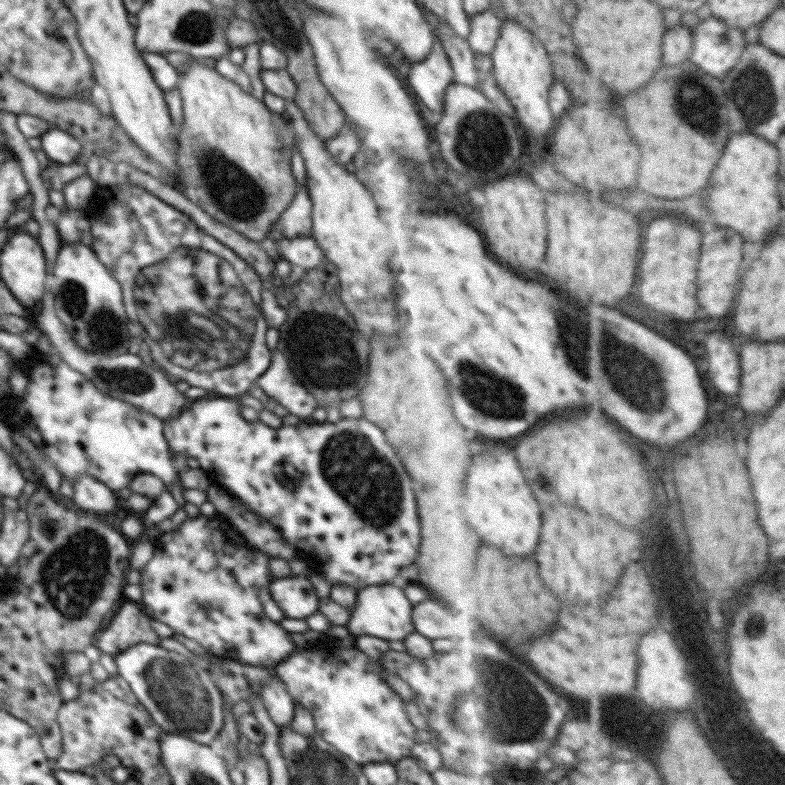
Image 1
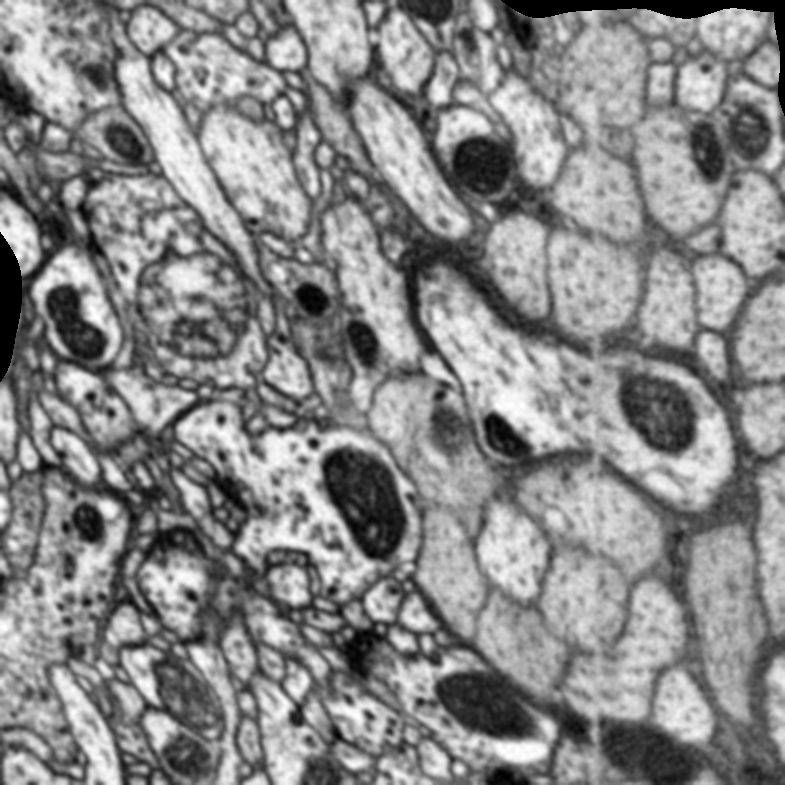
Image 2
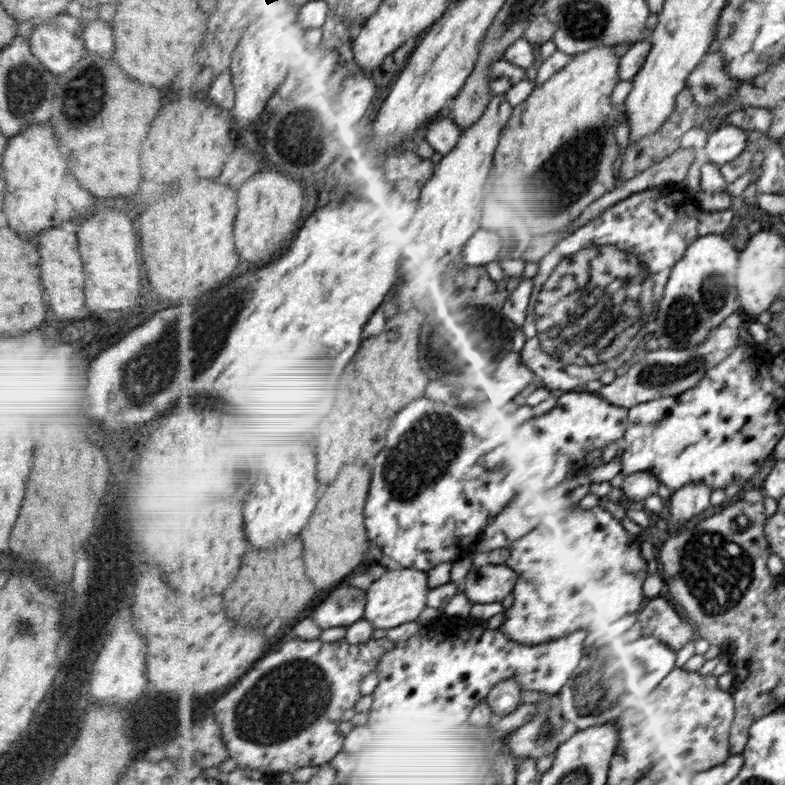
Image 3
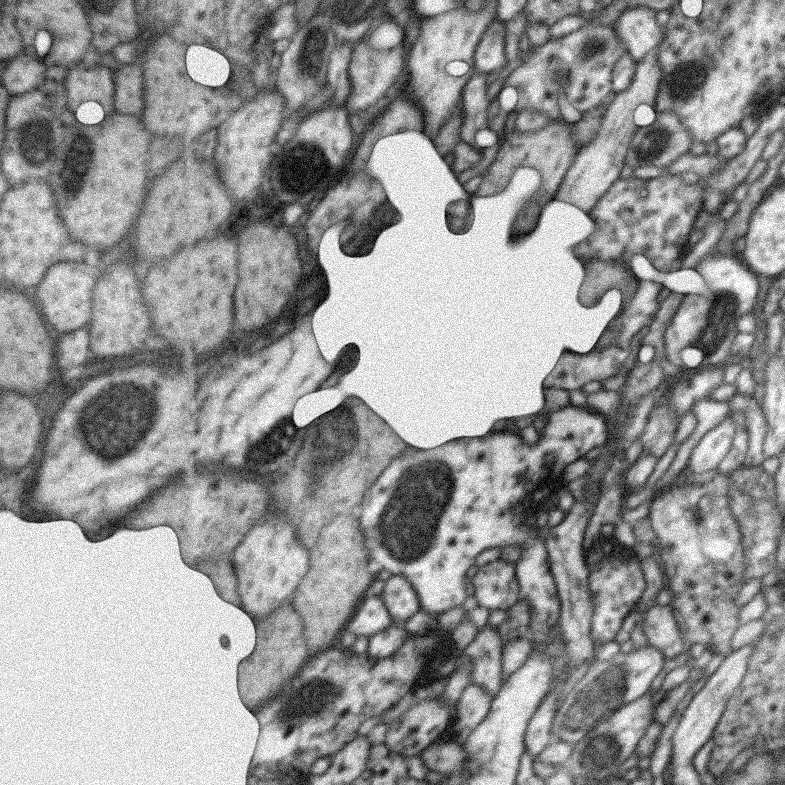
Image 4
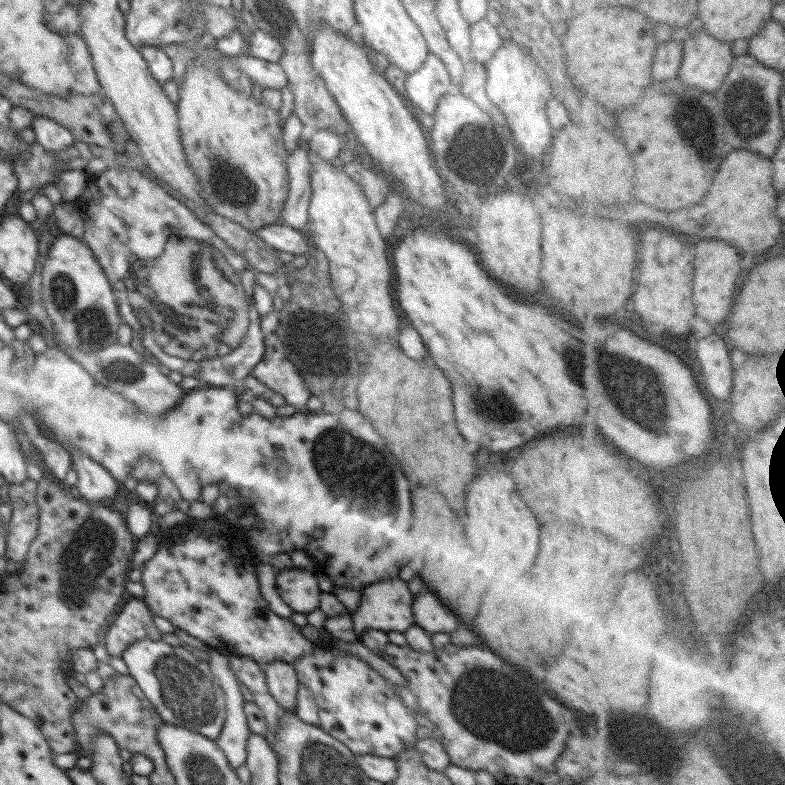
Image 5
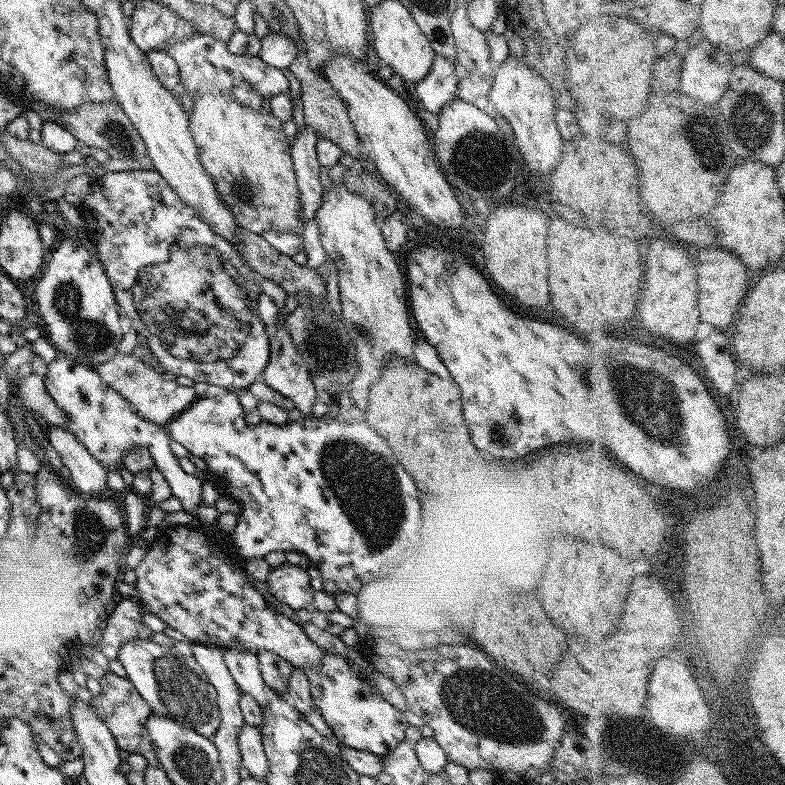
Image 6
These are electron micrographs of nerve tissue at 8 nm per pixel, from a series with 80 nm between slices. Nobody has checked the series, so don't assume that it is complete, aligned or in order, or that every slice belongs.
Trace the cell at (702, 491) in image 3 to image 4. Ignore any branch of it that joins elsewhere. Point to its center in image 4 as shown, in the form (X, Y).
(708, 453)

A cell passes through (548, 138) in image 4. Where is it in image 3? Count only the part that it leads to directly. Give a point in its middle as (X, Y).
(555, 156)

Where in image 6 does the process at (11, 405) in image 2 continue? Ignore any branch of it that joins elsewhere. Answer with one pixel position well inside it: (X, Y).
(4, 448)

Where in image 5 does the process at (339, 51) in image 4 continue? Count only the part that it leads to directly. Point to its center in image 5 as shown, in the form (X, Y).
(425, 87)

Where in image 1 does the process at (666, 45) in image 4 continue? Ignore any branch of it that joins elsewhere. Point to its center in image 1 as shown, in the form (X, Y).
(31, 31)

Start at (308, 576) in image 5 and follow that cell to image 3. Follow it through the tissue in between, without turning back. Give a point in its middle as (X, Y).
(490, 584)

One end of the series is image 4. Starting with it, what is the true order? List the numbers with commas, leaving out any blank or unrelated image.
4, 2, 6, 5, 1, 3

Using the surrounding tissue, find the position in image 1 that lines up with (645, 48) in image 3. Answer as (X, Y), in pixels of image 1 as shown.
(143, 51)

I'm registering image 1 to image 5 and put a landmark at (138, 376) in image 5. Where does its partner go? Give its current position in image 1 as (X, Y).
(145, 387)

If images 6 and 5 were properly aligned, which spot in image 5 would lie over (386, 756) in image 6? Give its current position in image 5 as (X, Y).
(392, 759)

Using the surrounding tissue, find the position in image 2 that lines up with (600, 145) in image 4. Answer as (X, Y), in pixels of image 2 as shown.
(184, 145)

